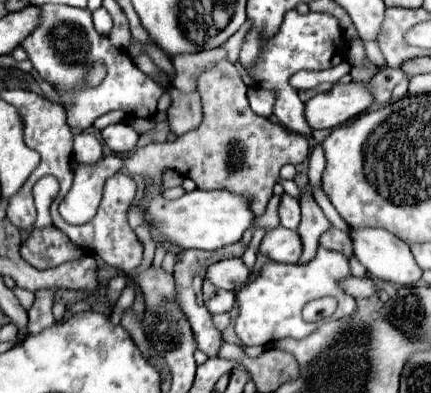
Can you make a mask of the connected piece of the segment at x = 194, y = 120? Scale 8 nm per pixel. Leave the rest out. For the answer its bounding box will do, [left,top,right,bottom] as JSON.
[167,86,201,136]

